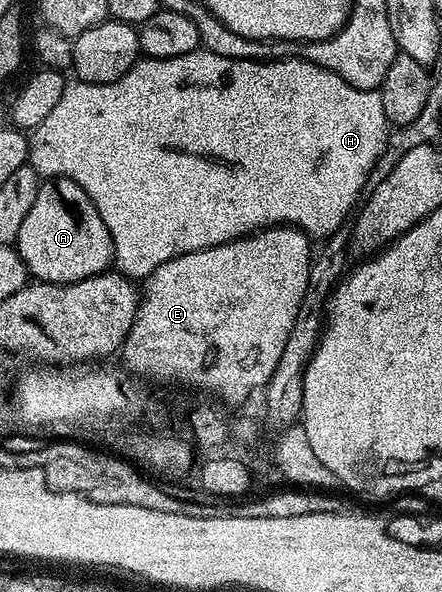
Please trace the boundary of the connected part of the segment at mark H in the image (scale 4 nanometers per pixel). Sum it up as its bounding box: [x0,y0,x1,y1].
[29,48,389,280]

